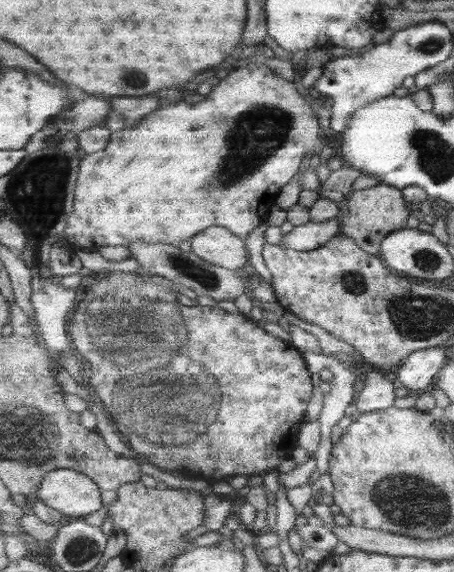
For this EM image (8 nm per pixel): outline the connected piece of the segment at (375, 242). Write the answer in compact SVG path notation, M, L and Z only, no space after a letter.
M383 182L367 189L355 190L348 199L345 217L339 218L339 235L353 239L365 253L379 256L385 236L392 231L405 228L410 214L401 190L396 187Z

